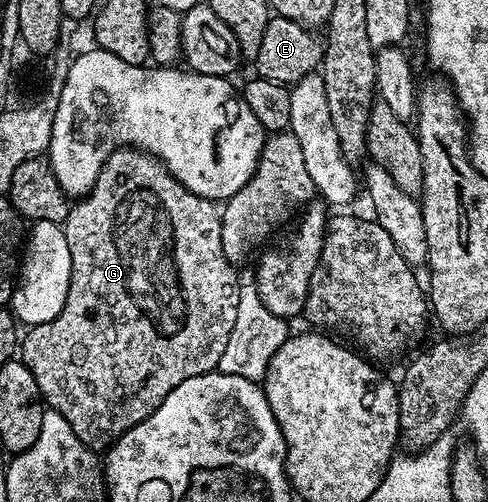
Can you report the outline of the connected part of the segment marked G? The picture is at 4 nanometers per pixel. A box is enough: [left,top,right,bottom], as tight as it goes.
[21,148,241,452]

